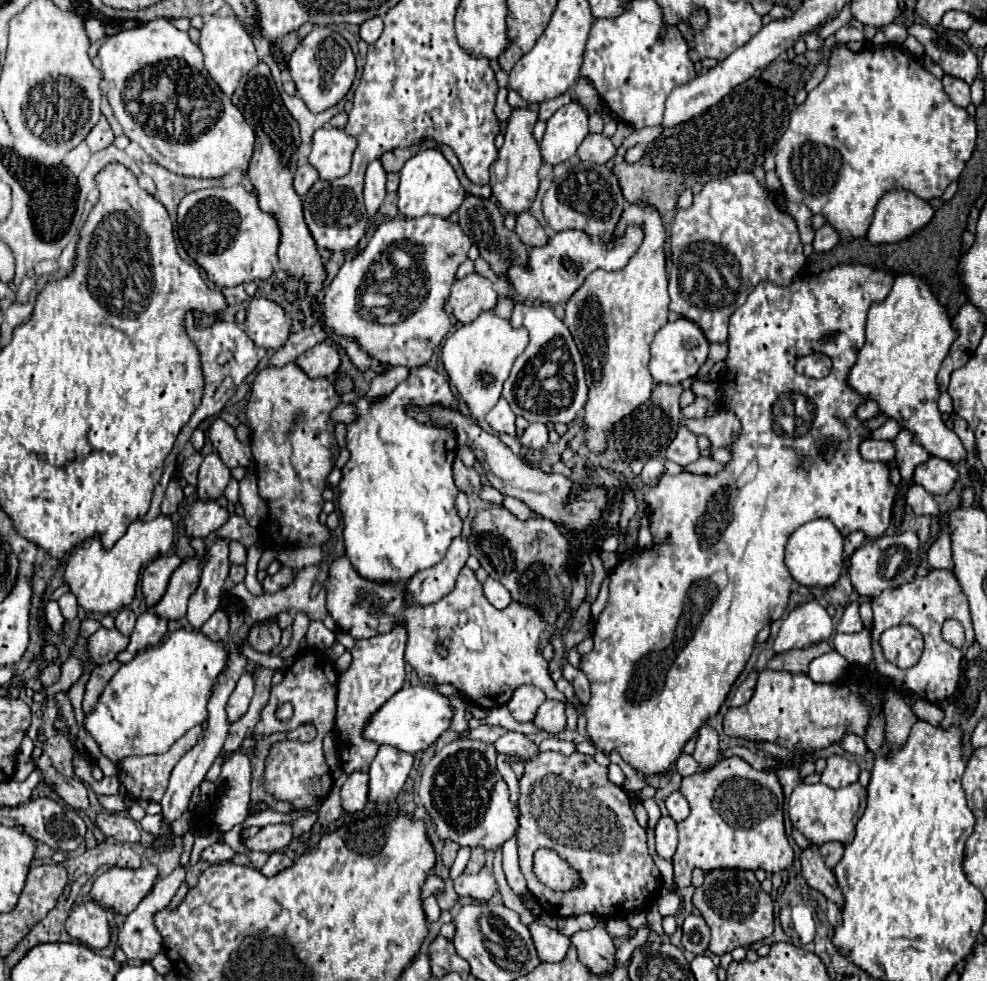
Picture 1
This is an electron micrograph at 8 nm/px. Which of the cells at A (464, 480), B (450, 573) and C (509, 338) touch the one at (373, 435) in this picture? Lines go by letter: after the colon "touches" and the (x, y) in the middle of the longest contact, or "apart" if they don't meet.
A: touches (452, 475)
B: touches (435, 564)
C: touches (447, 376)

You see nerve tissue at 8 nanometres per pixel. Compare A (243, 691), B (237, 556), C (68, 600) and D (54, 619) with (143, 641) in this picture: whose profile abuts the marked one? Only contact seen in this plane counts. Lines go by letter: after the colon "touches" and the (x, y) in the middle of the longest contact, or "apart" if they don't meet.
A: apart
B: apart
C: apart
D: apart

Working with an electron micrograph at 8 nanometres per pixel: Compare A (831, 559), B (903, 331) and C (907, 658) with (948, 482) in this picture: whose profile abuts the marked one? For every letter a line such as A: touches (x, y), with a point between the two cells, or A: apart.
A: apart
B: touches (943, 459)
C: apart

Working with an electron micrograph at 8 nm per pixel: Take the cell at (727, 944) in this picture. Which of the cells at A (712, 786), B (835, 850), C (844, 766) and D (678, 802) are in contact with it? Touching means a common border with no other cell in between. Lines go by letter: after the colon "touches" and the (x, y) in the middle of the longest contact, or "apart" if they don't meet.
A: touches (730, 868)
B: apart
C: apart
D: apart

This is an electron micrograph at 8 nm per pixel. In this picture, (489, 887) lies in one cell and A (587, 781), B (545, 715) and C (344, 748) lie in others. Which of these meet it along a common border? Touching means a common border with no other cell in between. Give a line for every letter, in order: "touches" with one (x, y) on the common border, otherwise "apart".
A: apart
B: apart
C: apart

